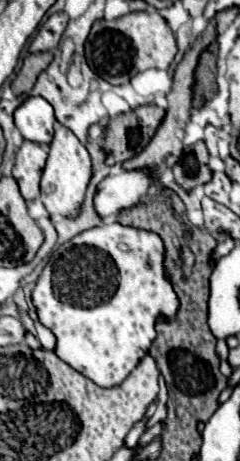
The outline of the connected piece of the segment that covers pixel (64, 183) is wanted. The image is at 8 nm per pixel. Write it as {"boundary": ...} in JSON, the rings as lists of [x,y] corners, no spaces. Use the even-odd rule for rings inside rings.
{"boundary":[[[55,124],[55,134],[49,144],[49,158],[41,176],[41,202],[49,214],[61,216],[75,216],[85,196],[85,188],[91,180],[91,158],[87,148],[71,134],[69,128]]]}

